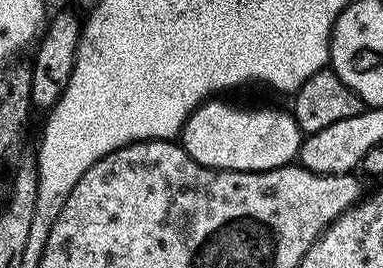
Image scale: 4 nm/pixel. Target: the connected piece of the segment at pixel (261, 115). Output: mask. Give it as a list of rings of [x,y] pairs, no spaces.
[[[213,97],[200,104],[195,111],[192,112],[190,118],[184,122],[184,130],[180,132],[178,139],[182,144],[184,151],[193,159],[198,161],[198,165],[203,167],[213,167],[219,171],[273,171],[279,167],[289,166],[299,156],[300,144],[302,142],[302,132],[300,126],[296,123],[296,118],[287,110],[275,111],[272,107],[235,107],[232,103],[227,103],[226,100],[220,99],[224,97]]]

